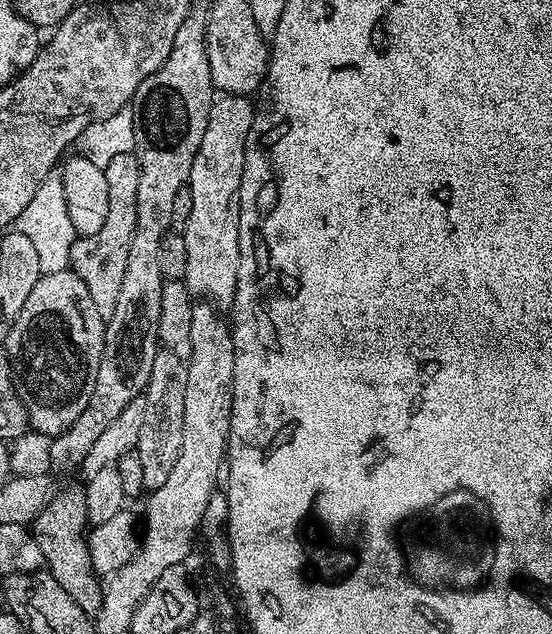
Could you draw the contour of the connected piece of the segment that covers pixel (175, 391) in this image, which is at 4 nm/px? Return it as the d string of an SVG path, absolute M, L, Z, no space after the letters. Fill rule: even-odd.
M156 351L153 370L149 370L147 390L142 398L145 416L142 419L141 434L137 451L141 458L141 478L144 489L154 490L169 478L177 454L181 454L181 430L185 426L185 382L187 365L169 351Z

